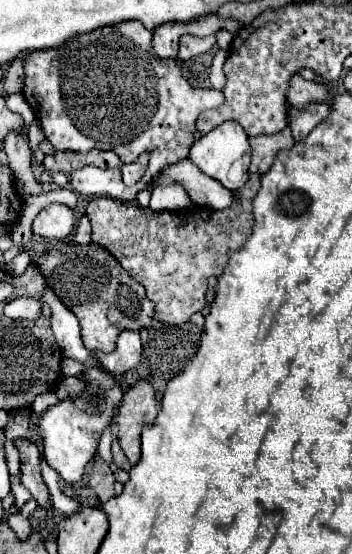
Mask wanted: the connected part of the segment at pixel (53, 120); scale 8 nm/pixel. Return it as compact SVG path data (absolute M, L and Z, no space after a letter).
M120 22L120 26L102 26L92 34L80 34L72 42L64 42L56 50L32 52L24 60L26 82L24 96L38 116L46 140L54 150L112 150L118 158L128 164L134 162L142 152L150 152L150 174L134 186L124 186L120 170L100 170L94 166L80 168L70 174L70 190L82 196L110 196L122 202L132 202L140 190L152 184L162 168L188 156L194 144L196 118L208 108L218 108L224 102L224 94L218 90L192 88L184 78L174 60L156 58L152 50L152 30L140 26L140 22Z

